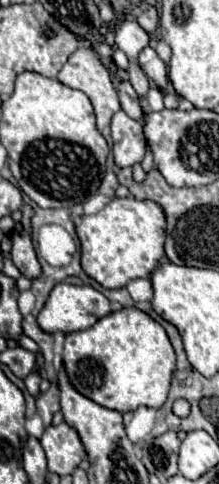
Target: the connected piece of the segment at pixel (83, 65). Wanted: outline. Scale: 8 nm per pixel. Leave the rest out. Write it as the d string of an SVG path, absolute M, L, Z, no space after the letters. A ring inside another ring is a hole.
M79 47L67 59L57 79L71 89L83 91L91 99L97 115L97 129L105 133L109 129L111 117L121 109L121 105L109 71L97 59L97 55L93 55L93 51L85 51L85 47Z

